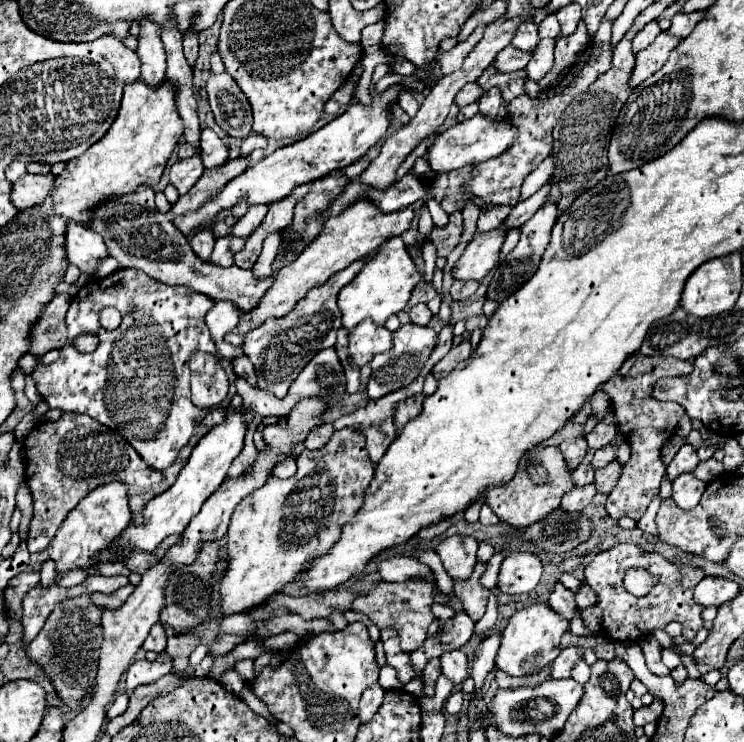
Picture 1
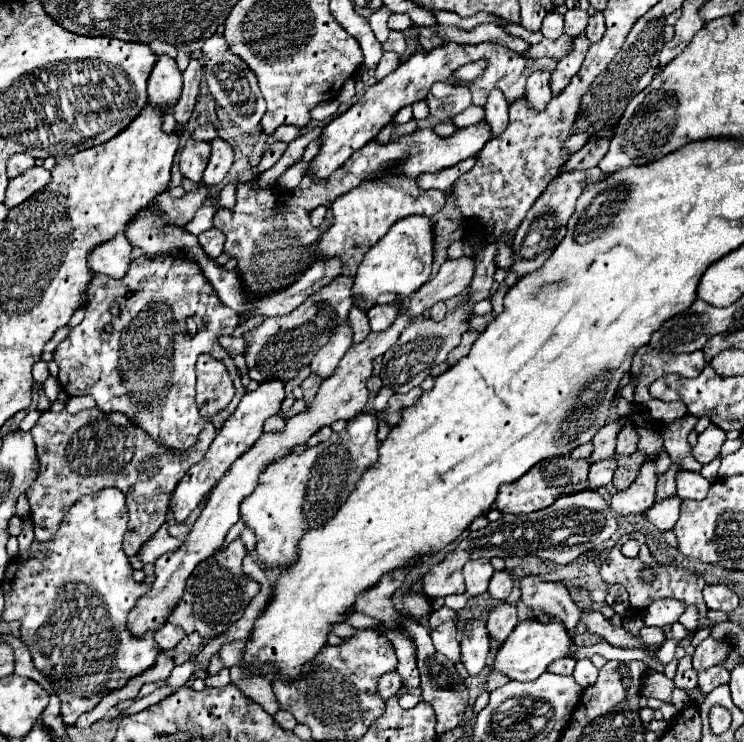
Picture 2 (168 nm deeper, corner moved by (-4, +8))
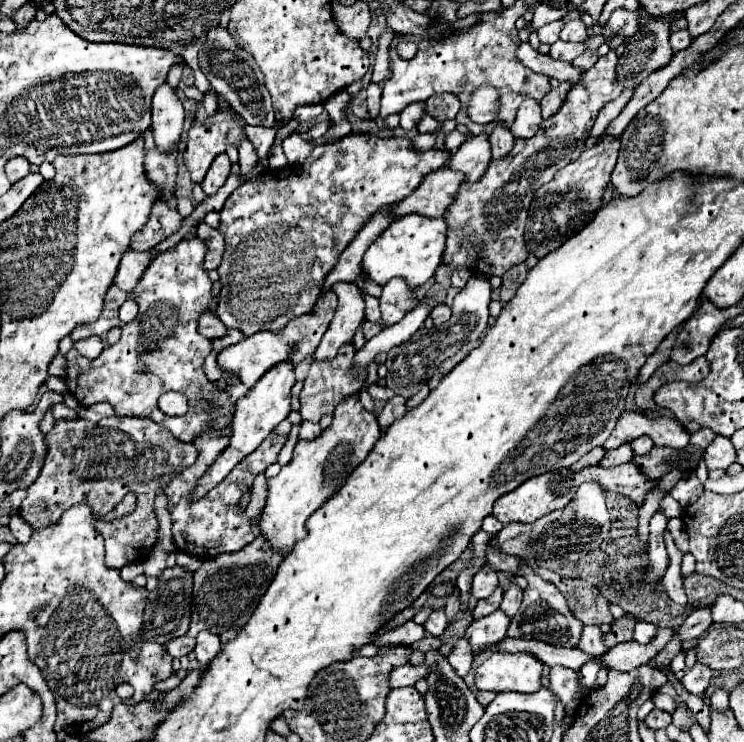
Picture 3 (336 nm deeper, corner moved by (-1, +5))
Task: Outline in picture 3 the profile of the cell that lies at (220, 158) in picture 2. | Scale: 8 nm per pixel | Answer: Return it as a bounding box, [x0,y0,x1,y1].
[202,153,230,195]

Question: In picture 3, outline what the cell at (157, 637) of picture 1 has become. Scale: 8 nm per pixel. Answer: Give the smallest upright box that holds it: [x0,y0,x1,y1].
[166,635,196,657]

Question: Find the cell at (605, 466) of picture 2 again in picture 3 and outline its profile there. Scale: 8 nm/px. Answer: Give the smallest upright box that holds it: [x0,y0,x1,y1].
[600,443,634,467]

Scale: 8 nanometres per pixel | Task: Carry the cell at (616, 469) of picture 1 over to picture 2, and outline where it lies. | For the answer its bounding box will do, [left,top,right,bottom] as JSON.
[613,450,647,490]

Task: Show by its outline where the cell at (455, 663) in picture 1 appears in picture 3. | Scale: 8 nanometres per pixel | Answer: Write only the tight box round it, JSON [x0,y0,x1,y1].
[466,609,510,653]

